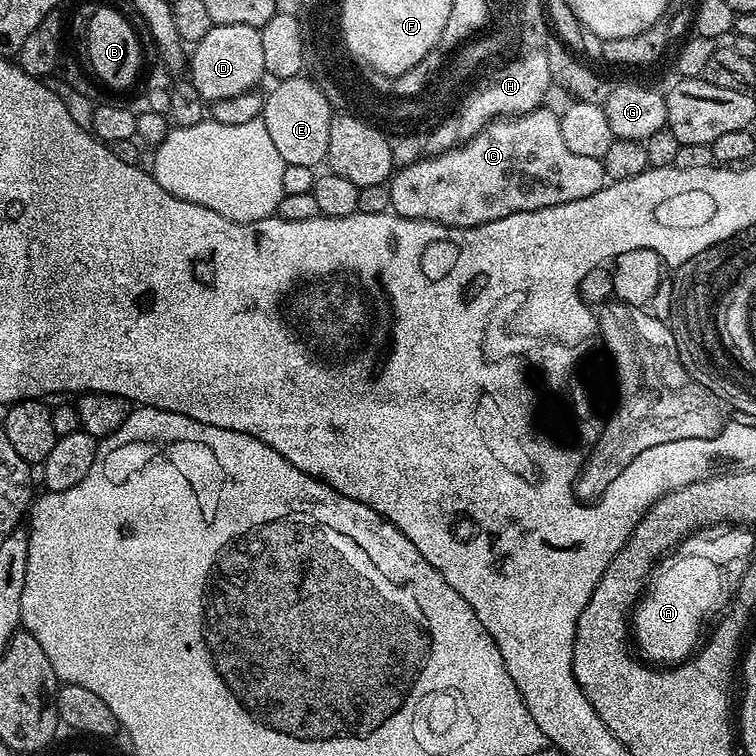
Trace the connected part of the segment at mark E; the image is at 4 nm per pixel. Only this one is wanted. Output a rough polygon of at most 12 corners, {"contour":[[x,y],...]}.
{"contour":[[313,80],[277,81],[261,120],[285,164],[316,168],[334,111]]}

